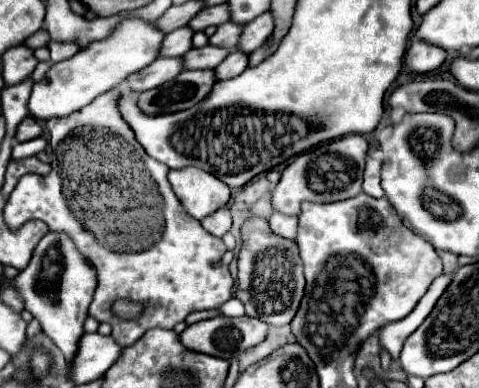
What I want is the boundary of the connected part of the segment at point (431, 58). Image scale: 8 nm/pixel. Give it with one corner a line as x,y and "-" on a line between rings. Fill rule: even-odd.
417,40
411,42
405,54
405,64
411,68
415,74
425,74
437,70
447,58
447,52
443,48
433,48
429,44
419,44

